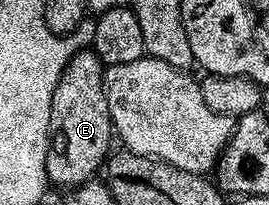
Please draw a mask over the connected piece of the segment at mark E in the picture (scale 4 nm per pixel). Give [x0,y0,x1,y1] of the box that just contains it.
[45,50,113,189]

